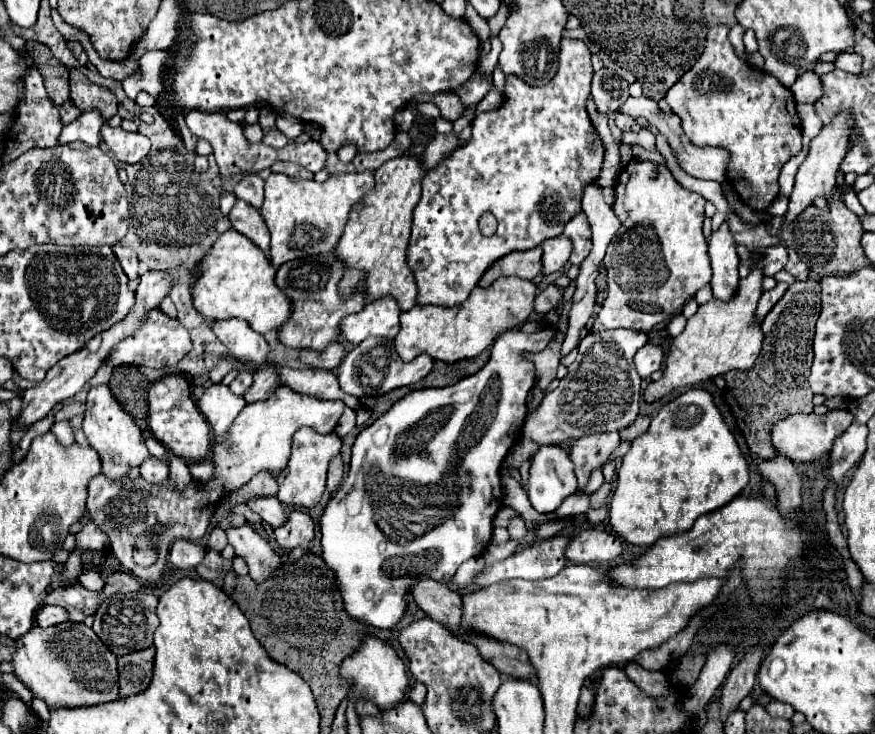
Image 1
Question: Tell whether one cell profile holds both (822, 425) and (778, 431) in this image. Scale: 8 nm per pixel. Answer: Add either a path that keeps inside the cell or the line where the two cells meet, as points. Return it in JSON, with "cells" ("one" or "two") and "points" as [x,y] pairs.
{"cells":"one","points":[[800,435]]}

